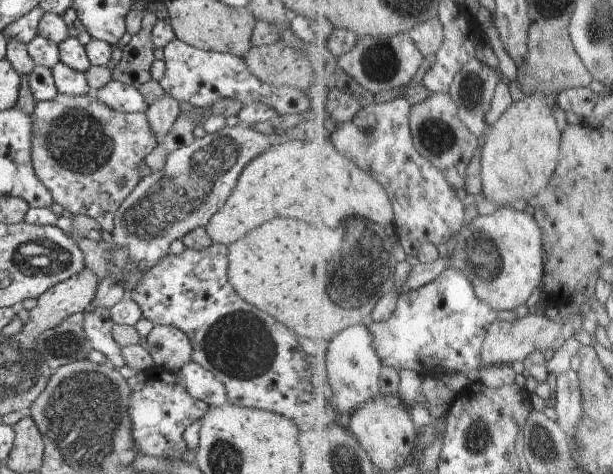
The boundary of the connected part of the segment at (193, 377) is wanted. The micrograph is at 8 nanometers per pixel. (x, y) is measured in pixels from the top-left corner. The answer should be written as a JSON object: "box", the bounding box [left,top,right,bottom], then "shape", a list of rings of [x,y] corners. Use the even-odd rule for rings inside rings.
{"box":[179,361,228,406],"shape":[[[189,361],[179,373],[185,379],[187,392],[194,399],[214,406],[227,403],[228,398],[224,384],[212,372],[205,370],[195,361]]]}

